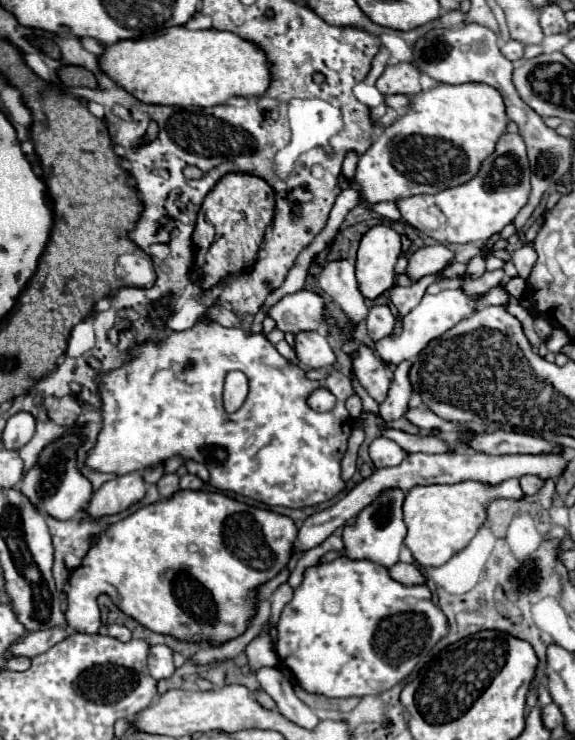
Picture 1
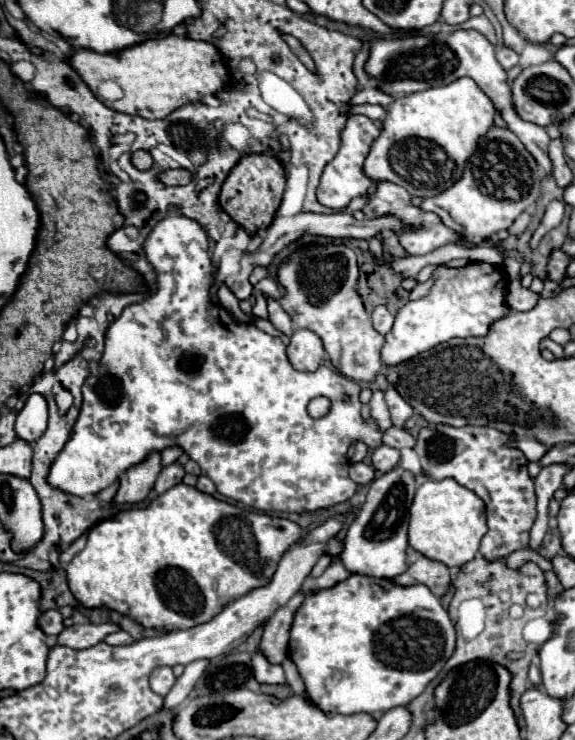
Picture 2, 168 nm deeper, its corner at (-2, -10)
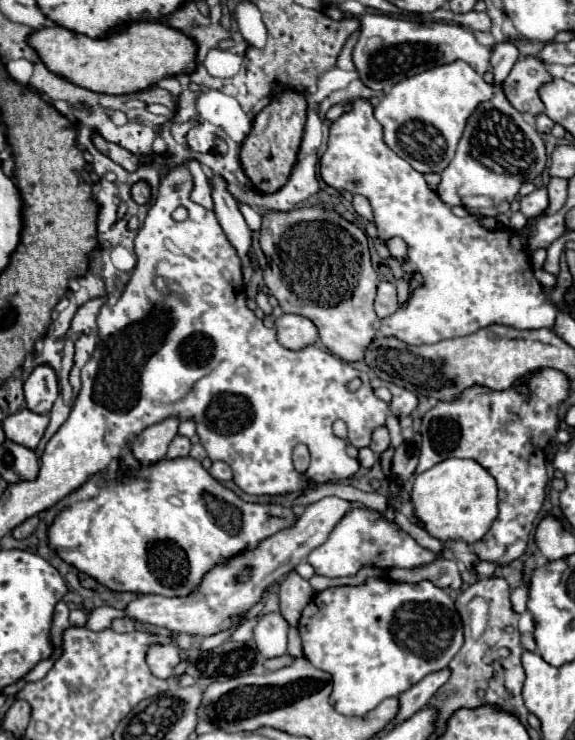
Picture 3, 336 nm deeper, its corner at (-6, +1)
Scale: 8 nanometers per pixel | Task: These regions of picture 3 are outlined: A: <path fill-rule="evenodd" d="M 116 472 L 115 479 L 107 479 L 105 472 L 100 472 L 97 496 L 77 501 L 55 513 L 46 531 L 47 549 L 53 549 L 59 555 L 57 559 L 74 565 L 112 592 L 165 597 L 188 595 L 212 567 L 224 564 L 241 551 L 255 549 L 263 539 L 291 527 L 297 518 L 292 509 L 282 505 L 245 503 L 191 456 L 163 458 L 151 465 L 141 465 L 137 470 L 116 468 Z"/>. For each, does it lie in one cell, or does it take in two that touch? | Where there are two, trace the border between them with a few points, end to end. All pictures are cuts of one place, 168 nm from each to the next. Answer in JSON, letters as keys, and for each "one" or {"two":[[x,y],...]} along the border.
{"A":"one"}

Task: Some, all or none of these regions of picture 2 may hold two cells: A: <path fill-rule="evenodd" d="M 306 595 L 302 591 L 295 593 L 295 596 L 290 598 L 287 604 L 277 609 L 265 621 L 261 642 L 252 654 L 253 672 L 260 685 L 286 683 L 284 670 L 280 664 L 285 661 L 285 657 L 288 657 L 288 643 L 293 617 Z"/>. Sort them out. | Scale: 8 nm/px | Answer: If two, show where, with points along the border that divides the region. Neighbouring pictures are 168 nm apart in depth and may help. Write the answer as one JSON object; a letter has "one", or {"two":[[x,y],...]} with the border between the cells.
{"A":{"two":[[256,651],[259,651],[271,663],[279,665]]}}

